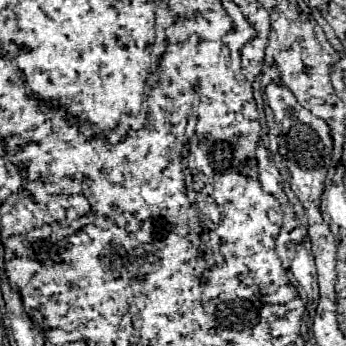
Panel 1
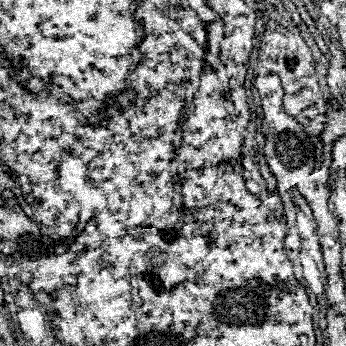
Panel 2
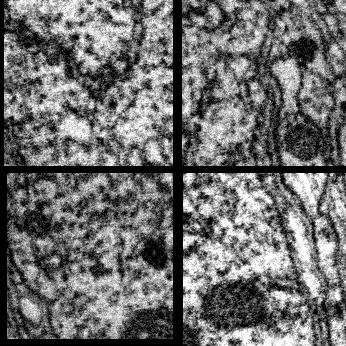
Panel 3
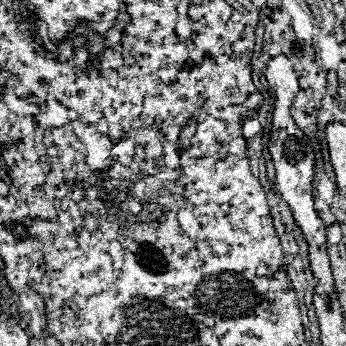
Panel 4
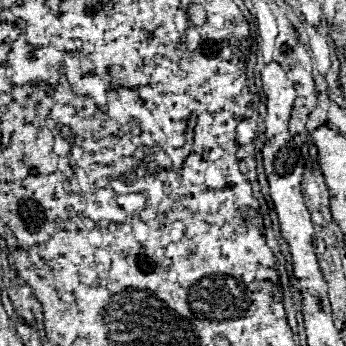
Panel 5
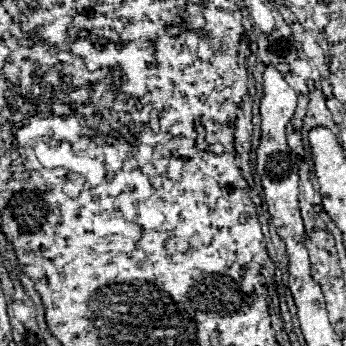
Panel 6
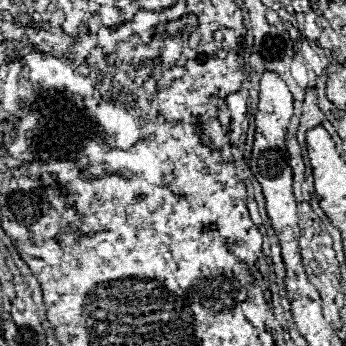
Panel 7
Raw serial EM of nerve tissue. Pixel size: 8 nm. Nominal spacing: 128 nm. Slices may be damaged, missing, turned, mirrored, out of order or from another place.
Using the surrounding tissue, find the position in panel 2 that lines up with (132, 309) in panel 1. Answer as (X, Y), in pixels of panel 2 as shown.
(141, 306)

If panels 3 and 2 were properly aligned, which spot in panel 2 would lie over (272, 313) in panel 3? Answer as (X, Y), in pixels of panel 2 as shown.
(271, 311)

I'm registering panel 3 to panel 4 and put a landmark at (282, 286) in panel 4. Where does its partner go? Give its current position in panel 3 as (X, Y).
(288, 291)

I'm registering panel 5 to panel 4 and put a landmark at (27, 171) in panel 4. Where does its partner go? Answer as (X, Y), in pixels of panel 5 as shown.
(31, 165)

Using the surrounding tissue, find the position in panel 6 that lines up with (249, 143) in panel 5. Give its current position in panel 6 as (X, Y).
(249, 143)

